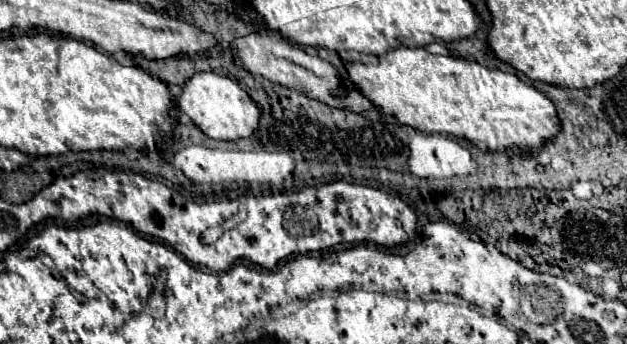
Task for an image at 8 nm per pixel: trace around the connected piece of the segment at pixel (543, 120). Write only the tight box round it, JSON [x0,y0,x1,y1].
[339,47,559,151]

